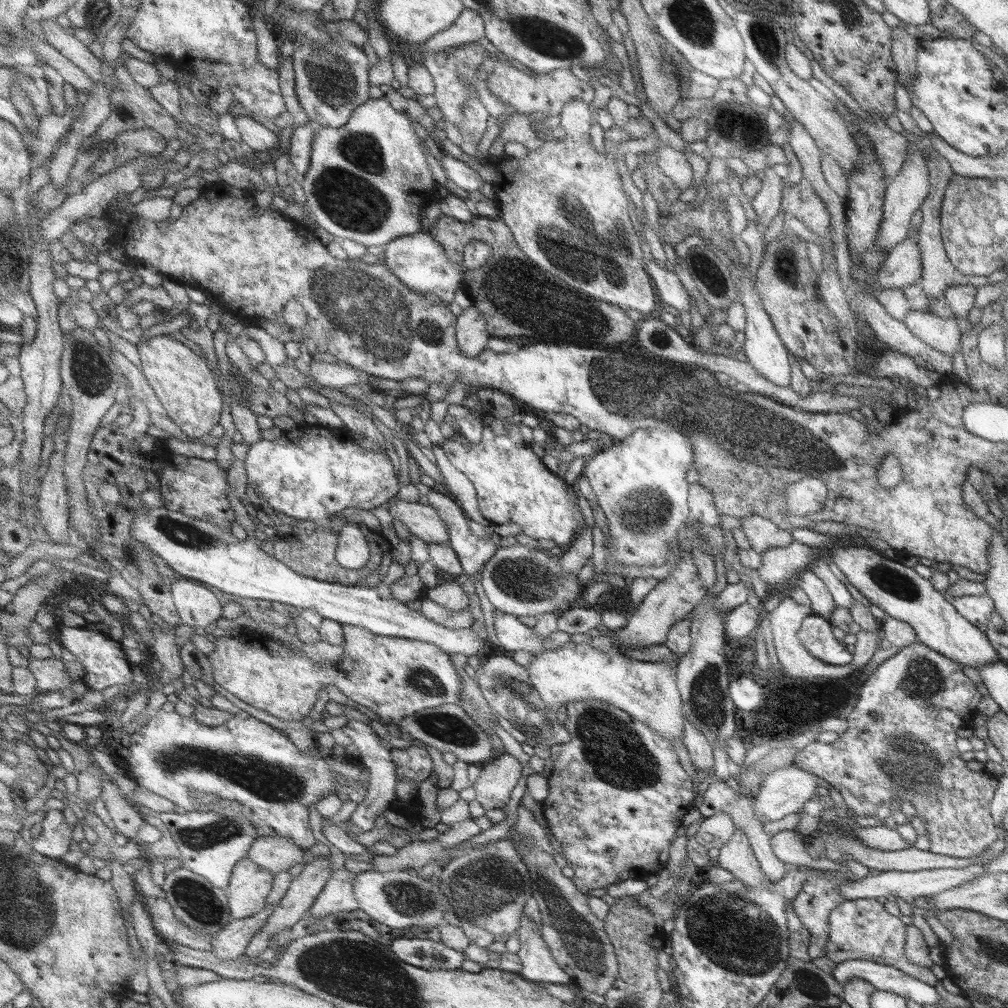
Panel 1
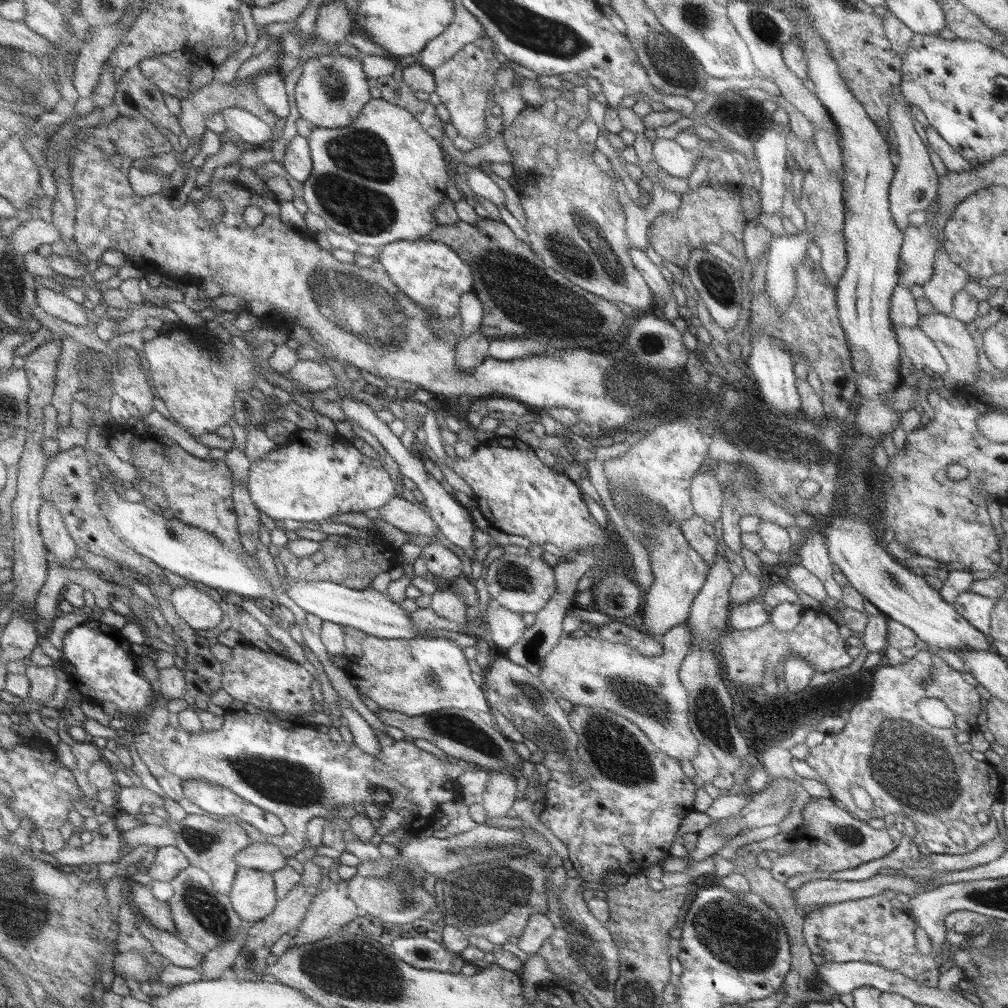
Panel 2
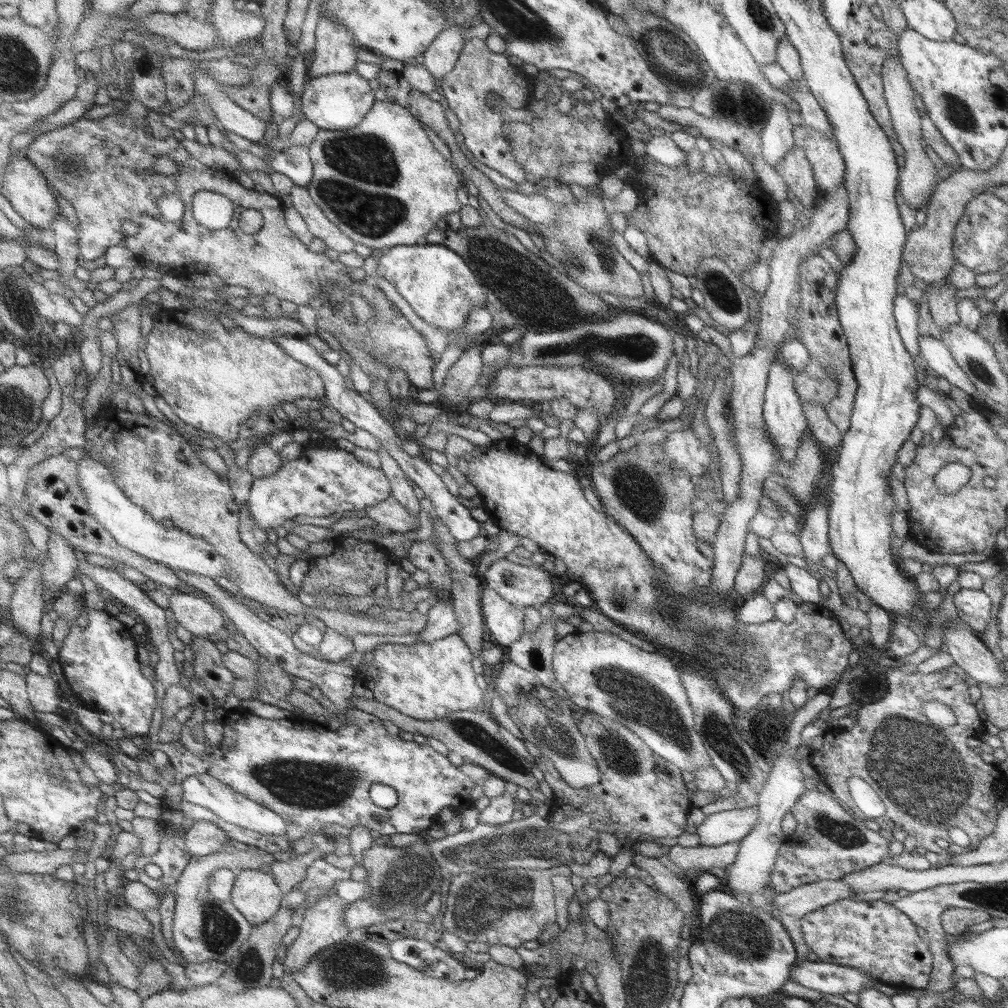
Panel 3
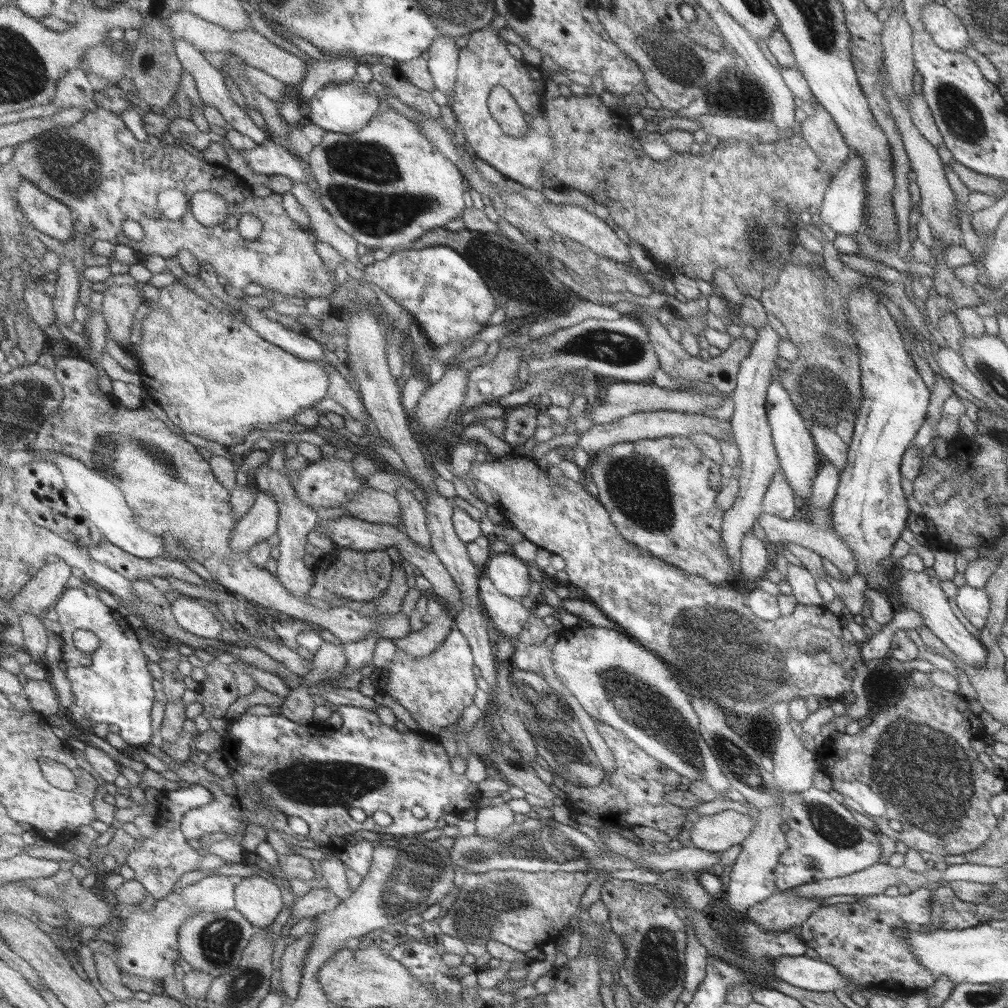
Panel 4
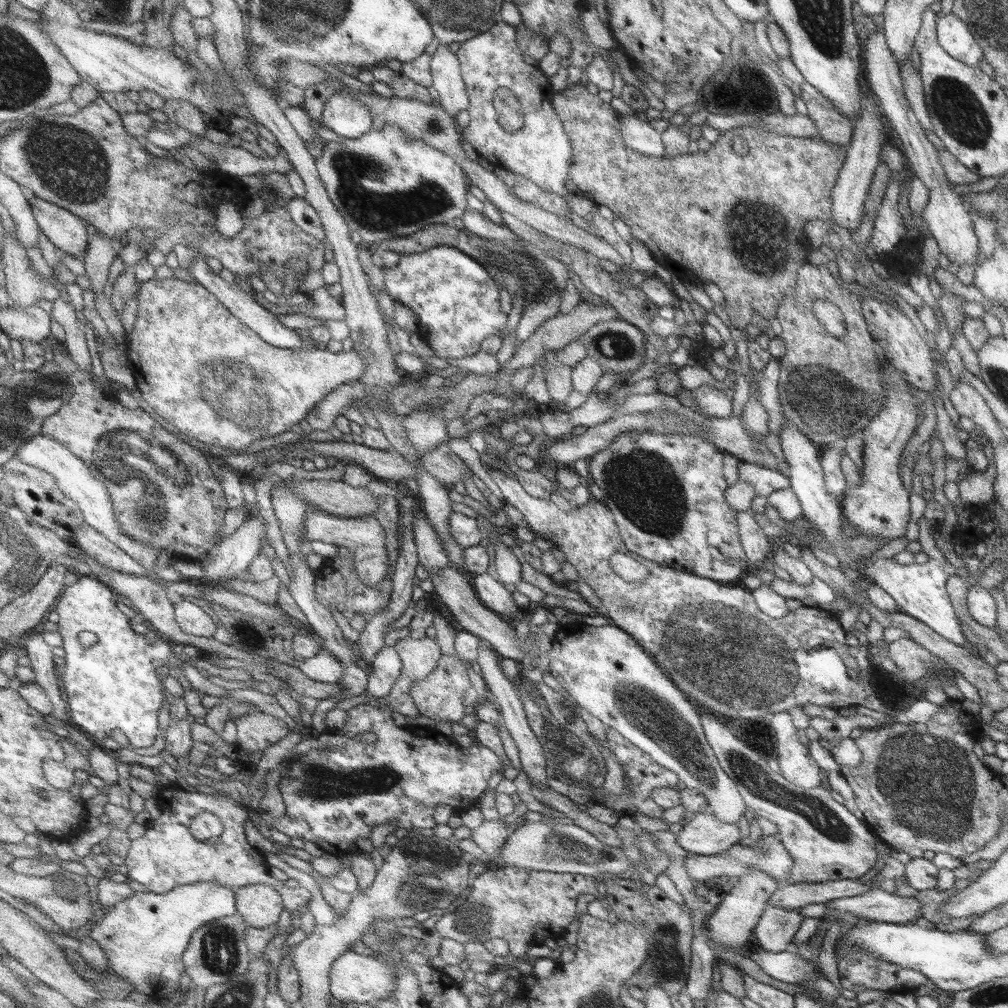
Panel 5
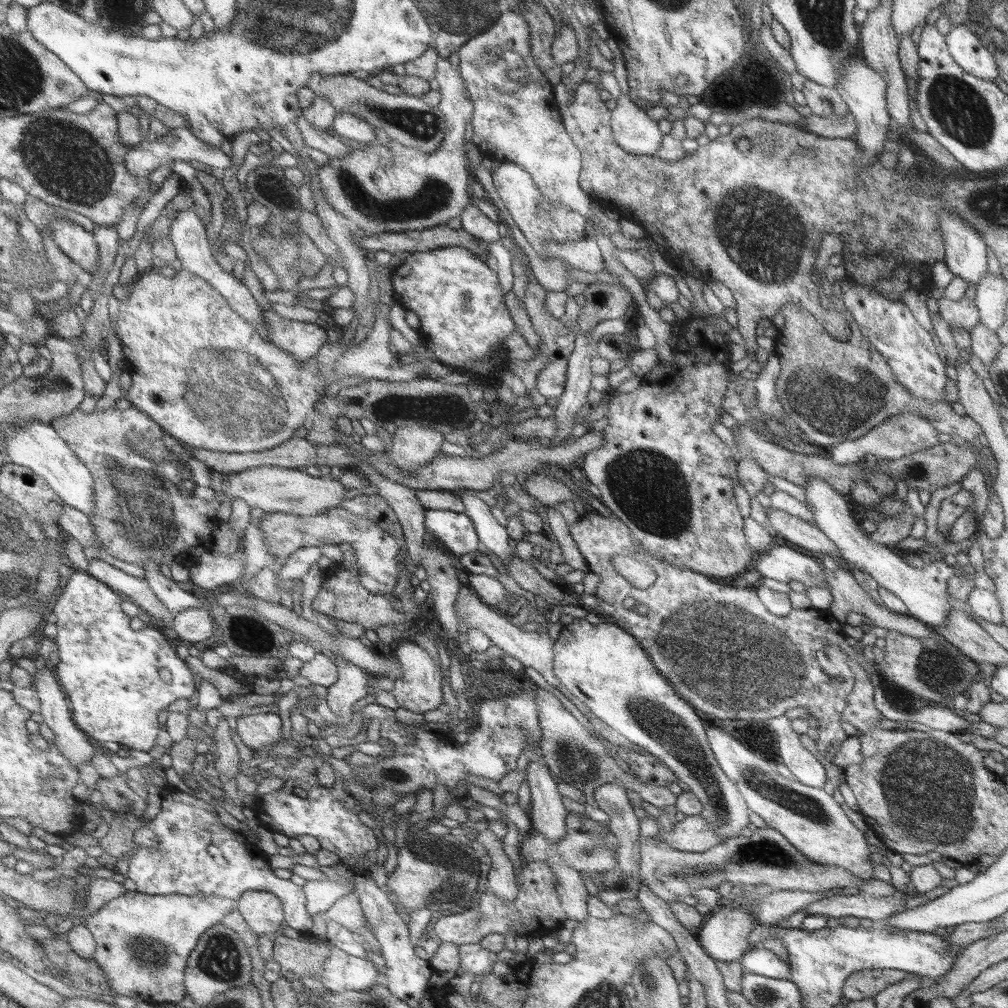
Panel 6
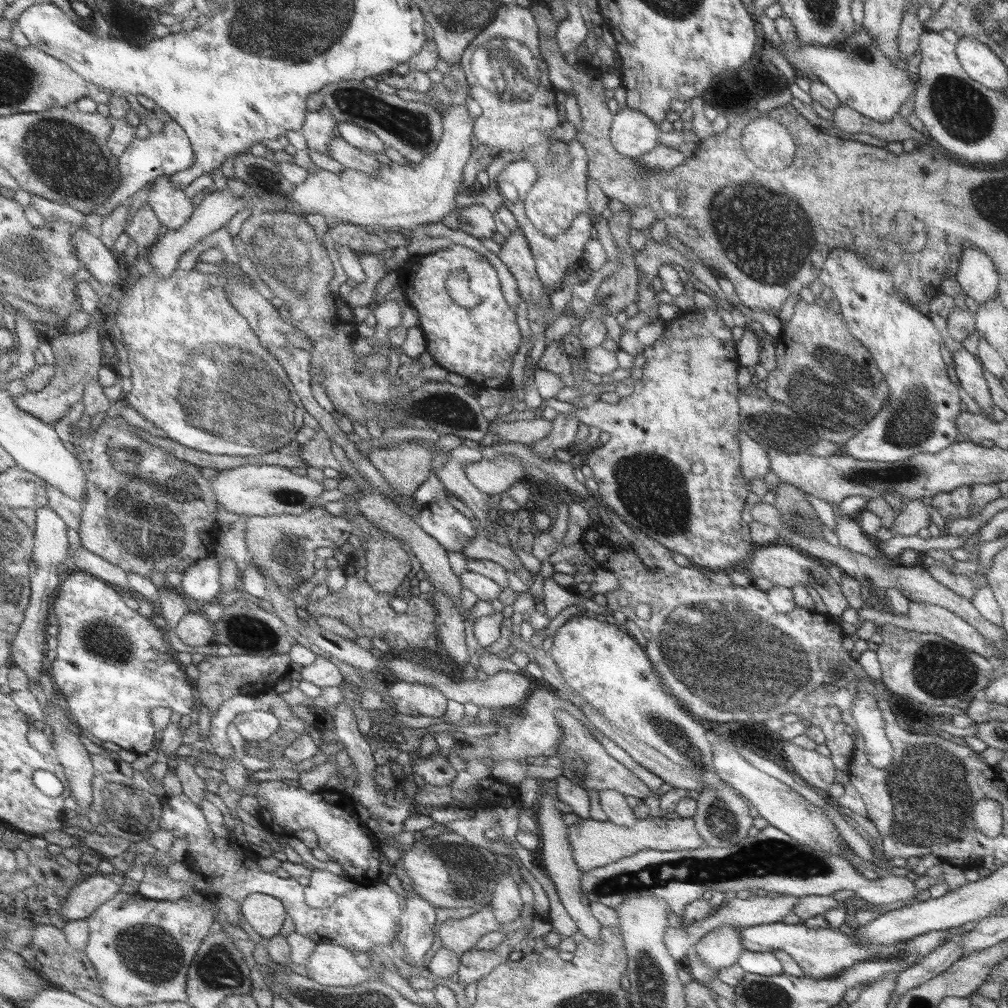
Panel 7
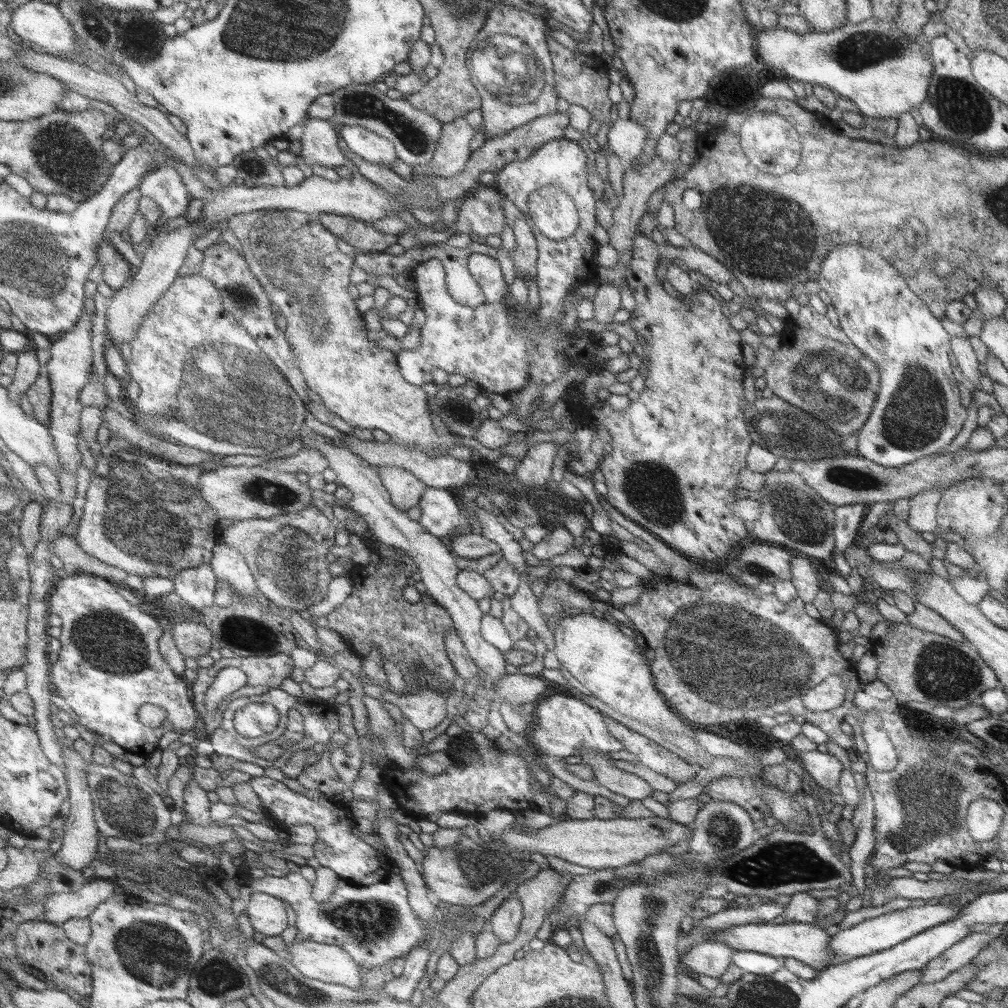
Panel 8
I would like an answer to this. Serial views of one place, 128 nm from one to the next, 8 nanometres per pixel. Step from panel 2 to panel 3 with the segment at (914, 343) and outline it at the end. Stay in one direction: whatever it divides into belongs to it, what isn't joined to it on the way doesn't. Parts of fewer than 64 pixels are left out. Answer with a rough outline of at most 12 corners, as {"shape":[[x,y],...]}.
{"shape":[[918,335],[918,356],[933,377],[970,396],[977,391],[941,340]]}

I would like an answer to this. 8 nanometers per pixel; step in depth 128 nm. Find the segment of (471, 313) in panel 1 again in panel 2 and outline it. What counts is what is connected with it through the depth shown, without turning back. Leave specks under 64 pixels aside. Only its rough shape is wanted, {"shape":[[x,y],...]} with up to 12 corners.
{"shape":[[482,329],[461,337],[456,348],[461,371],[487,358],[490,339]]}

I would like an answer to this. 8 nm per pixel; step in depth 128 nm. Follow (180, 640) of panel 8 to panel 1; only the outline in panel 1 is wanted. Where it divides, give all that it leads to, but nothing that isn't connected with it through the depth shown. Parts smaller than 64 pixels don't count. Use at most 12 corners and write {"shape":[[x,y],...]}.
{"shape":[[172,581],[183,625],[204,632],[223,617],[203,583]]}

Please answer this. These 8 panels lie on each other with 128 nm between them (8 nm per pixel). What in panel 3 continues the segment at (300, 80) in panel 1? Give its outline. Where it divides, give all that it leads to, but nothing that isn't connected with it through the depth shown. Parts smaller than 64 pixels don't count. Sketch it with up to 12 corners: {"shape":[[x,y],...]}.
{"shape":[[357,69],[305,81],[302,118],[356,127],[377,103]]}

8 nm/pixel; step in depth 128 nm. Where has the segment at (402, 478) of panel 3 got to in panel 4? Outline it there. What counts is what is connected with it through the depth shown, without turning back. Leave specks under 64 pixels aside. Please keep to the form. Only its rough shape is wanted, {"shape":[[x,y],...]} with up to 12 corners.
{"shape":[[406,487],[400,500],[405,533],[433,551],[425,506]]}

